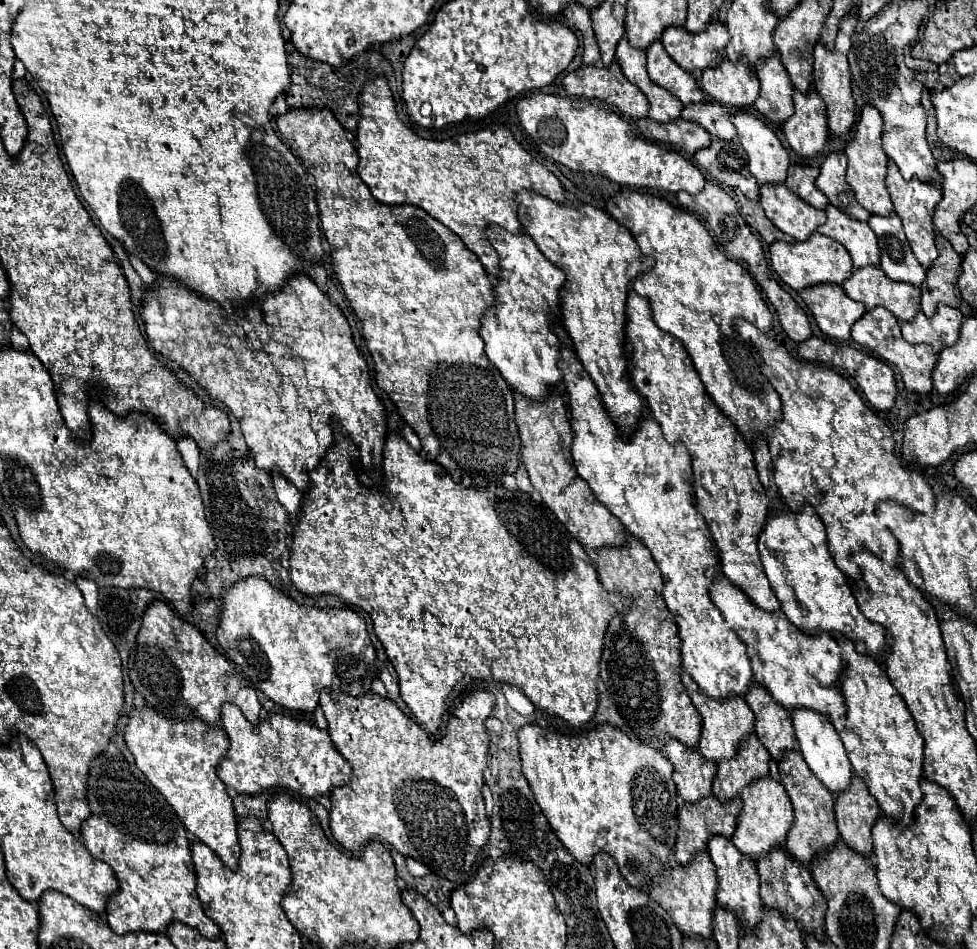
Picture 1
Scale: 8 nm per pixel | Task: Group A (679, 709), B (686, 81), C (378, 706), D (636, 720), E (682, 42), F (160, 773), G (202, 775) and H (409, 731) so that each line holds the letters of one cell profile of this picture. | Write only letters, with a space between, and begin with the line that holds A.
A D
B
C H
E
F G

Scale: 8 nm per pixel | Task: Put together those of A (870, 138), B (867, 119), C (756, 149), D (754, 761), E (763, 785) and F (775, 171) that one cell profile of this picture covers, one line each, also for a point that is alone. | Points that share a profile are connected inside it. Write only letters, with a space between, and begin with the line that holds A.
A B
C F
D
E

